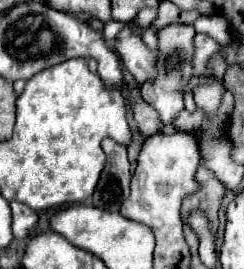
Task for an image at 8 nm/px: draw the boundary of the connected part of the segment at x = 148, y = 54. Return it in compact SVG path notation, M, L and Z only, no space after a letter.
M123 30L119 32L119 36L115 38L113 48L117 50L117 54L121 56L125 68L135 76L137 82L143 84L143 80L155 80L157 76L157 68L155 68L155 54L141 42L137 32L131 30Z

